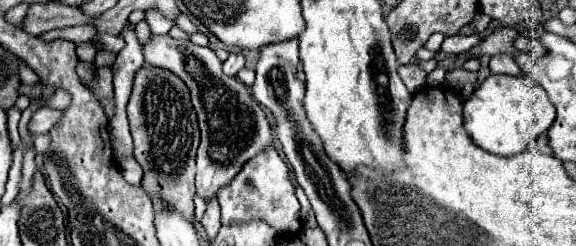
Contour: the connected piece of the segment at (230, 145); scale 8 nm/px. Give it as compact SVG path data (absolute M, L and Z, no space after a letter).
M151 34L149 42L143 44L143 56L145 56L147 64L161 66L161 68L167 68L167 70L175 72L191 90L191 102L197 110L199 128L201 128L201 146L197 150L197 194L203 200L213 198L219 188L229 184L247 160L251 160L259 152L265 152L267 148L275 148L273 128L267 122L267 116L265 116L263 108L259 106L259 102L255 102L255 98L251 96L251 90L243 82L223 74L221 60L215 56L215 52L211 48L195 46L189 40L175 40L169 34L163 34L163 36L161 34Z

